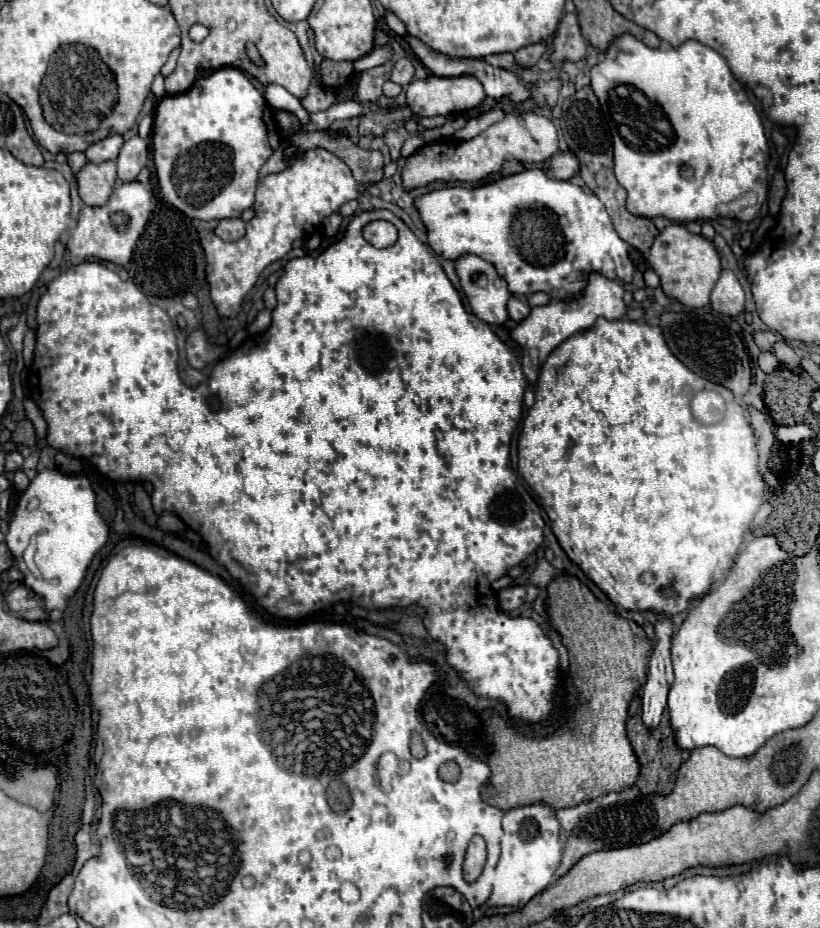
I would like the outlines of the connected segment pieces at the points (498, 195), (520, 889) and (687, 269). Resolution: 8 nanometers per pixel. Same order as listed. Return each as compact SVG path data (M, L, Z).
M524 169L520 173L514 173L514 175L508 175L508 177L500 177L492 183L486 183L486 185L478 185L478 187L446 187L446 189L438 189L438 191L430 191L426 195L420 195L414 199L414 205L420 213L420 219L426 227L426 233L428 233L428 243L430 247L434 249L436 255L444 257L444 259L450 259L450 261L456 261L460 255L478 255L482 257L484 261L490 261L498 275L508 283L508 291L512 295L530 295L530 293L536 293L536 291L544 291L548 293L550 297L554 299L568 299L568 297L578 297L582 293L582 289L588 285L588 275L590 271L592 273L600 273L608 279L614 279L614 281L624 281L624 283L630 283L632 281L632 273L634 273L634 265L630 261L629 246L618 237L618 233L614 231L612 227L612 219L608 217L606 213L606 207L604 203L600 203L600 199L594 195L594 193L586 193L582 187L570 183L570 181L556 181L556 179L550 179L546 177L546 173L542 169Z
M534 803L528 807L516 807L504 813L502 819L504 837L500 843L500 859L496 865L496 883L488 905L526 905L534 895L544 891L560 863L560 823L548 805Z
M668 225L656 237L648 255L648 263L660 277L664 293L688 307L706 307L710 303L712 287L716 285L716 279L722 271L714 243L704 239L702 235L692 235L682 225Z

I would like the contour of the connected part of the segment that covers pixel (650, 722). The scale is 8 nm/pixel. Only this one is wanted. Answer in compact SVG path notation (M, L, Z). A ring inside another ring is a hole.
M668 619L656 623L656 645L650 659L648 681L642 693L642 723L648 729L656 729L666 707L668 691L674 683L672 663L670 663L670 643L672 643L674 627Z

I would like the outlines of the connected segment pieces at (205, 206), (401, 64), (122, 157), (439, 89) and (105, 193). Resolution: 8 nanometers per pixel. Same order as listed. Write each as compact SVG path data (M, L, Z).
M222 67L208 77L198 79L186 93L160 99L154 115L154 167L162 197L190 219L232 219L254 203L258 171L280 147L280 131L272 109L262 93L252 85L244 71Z
M400 59L394 63L392 69L392 81L398 85L406 85L414 79L414 65L410 59Z
M138 135L130 137L122 145L116 163L118 163L118 177L122 181L134 181L136 175L142 171L142 167L146 167L148 163L148 143Z
M428 75L426 79L416 79L406 89L408 107L418 117L436 117L436 115L452 115L480 105L486 99L486 91L482 83L474 75L458 75L458 77L439 77Z
M104 161L100 165L86 163L78 173L78 193L82 201L90 207L100 207L108 203L116 183L116 163Z

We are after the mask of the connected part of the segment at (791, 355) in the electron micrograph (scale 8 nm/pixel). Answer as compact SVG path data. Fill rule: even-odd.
M778 341L776 343L776 357L778 361L788 367L790 371L796 371L796 373L802 373L802 363L800 363L800 357L796 357L794 349L788 347L784 341Z

